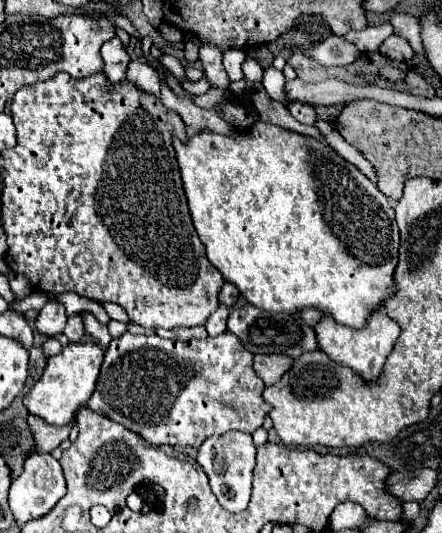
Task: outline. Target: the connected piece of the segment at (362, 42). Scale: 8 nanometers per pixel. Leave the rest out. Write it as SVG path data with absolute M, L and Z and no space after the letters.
M384 23L378 27L366 27L364 31L350 31L344 35L344 39L348 43L354 43L362 53L370 53L370 51L378 51L382 41L390 35L392 35L392 25Z

